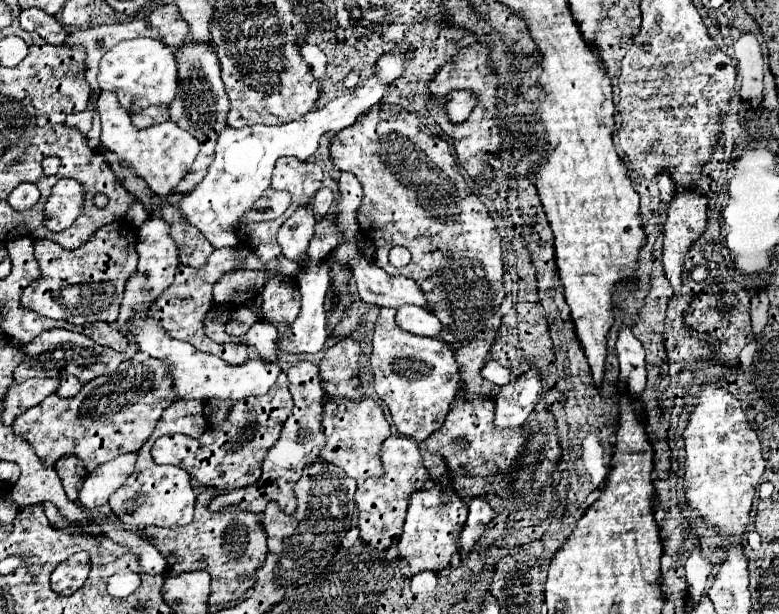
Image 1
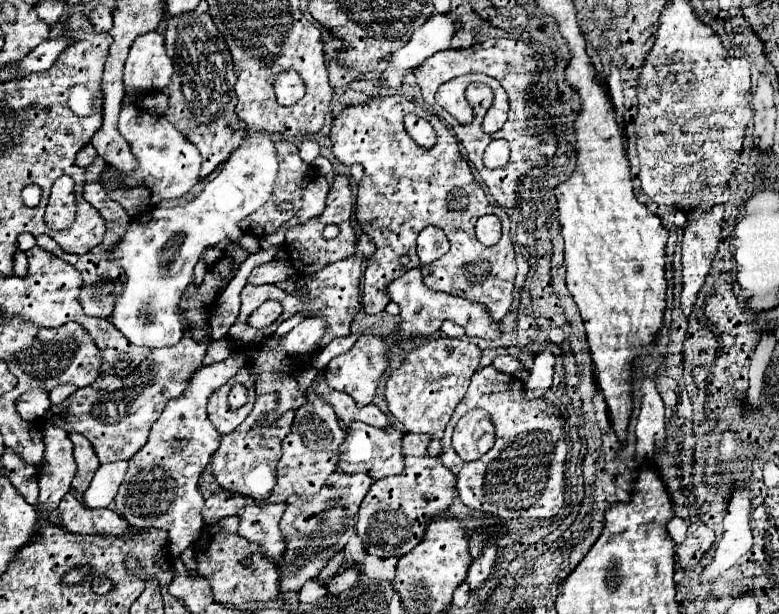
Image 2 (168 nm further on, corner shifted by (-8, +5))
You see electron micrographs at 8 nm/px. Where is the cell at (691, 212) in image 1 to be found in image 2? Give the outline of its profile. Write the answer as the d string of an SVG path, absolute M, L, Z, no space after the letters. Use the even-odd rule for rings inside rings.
M715 205L711 211L705 211L705 213L695 213L695 219L689 219L687 221L687 227L685 227L685 233L683 233L683 243L681 243L681 249L683 249L683 293L681 293L681 309L685 313L685 317L691 315L693 311L693 305L695 305L695 299L711 271L711 263L713 263L713 257L717 253L717 247L719 247L719 241L721 241L721 223L723 223L723 205Z

